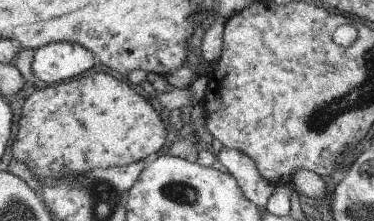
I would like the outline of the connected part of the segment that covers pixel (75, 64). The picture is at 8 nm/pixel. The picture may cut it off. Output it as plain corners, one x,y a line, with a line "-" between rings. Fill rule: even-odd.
49,43
33,51
31,69
37,83
55,85
57,81
77,77
93,65
95,57
81,45
73,43

